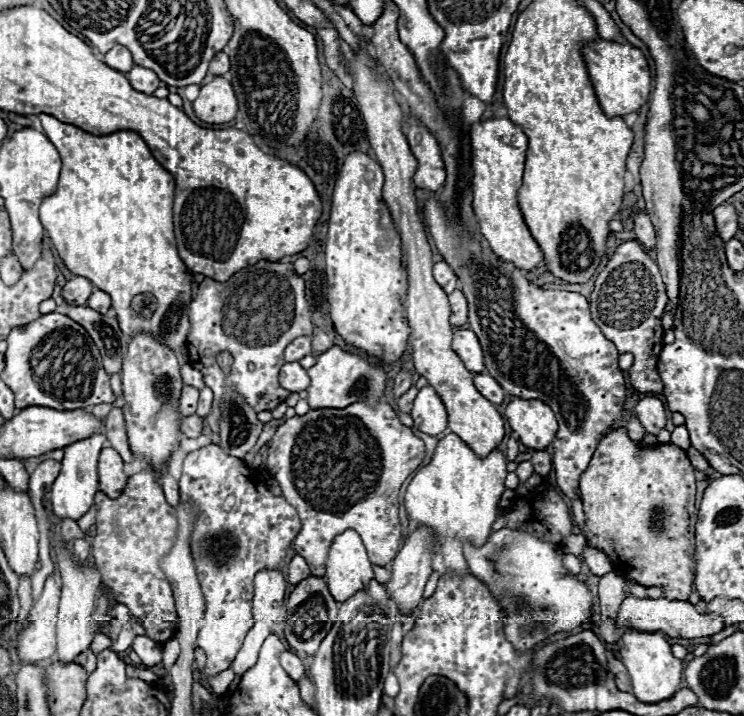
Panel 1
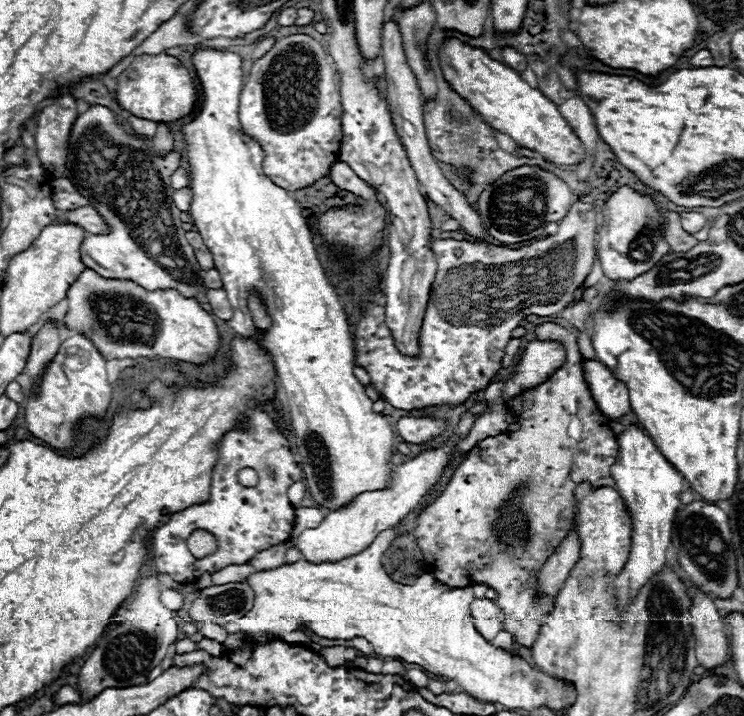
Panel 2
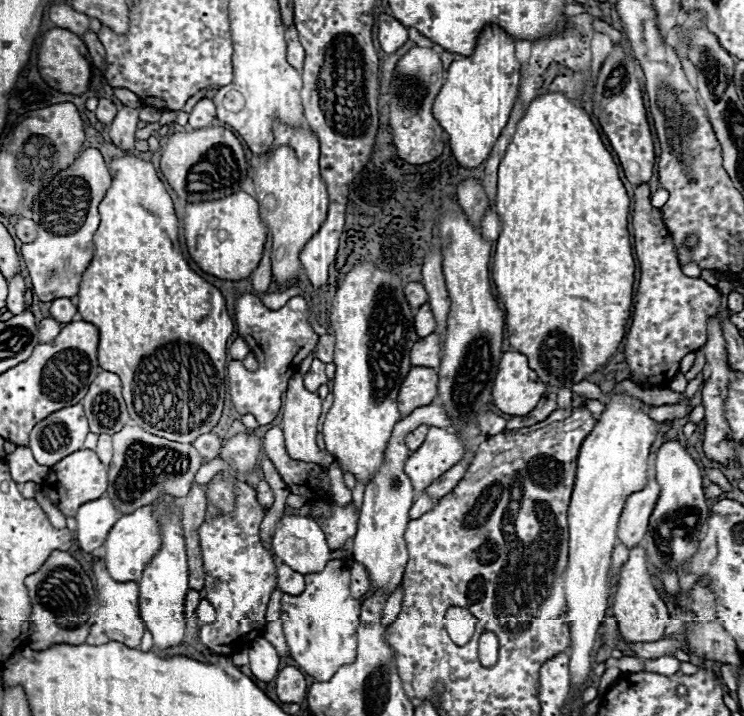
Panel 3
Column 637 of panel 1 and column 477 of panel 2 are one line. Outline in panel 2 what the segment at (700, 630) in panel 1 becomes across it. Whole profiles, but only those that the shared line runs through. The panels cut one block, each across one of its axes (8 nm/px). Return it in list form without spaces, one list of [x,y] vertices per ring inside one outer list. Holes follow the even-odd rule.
[[[476,598],[470,604],[470,616],[486,640],[492,640],[502,630],[502,610],[488,598]]]

